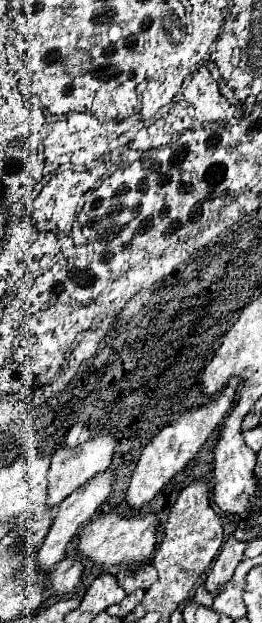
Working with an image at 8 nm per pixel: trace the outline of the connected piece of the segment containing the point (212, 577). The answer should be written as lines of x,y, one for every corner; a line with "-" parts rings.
233,535
227,539
227,543
223,545
223,551
221,555
217,557
217,567
209,571
207,575
207,589
217,595
217,587
219,585
225,585
231,577
233,577
233,571
235,567
239,565
241,557
243,557
243,551
245,551
245,543
239,543

